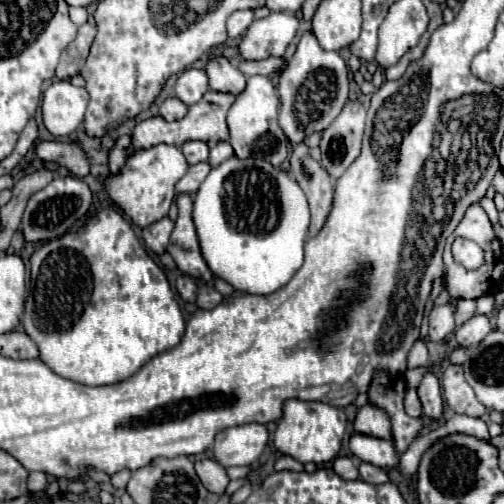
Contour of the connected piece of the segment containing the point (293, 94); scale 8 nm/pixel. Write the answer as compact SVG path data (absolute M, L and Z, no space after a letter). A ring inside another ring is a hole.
M303 32L297 52L293 54L287 70L279 76L279 124L291 144L303 142L309 134L325 130L347 102L349 94L349 68L339 52L327 52L319 46L313 32Z

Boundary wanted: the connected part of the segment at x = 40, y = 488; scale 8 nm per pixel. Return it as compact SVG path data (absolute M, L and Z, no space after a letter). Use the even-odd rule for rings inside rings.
M31 472L31 474L29 474L27 488L29 488L29 492L33 492L33 494L45 492L45 488L47 488L47 474L45 474L45 472Z

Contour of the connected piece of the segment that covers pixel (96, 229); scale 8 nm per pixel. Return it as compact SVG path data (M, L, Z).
M105 208L101 210L95 218L91 218L85 226L81 226L77 232L69 232L57 240L45 242L43 246L39 246L33 256L31 256L31 294L25 302L25 314L23 314L23 326L25 332L29 334L29 338L37 344L39 348L39 358L59 376L65 376L67 380L85 384L85 386L105 386L105 384L115 384L121 382L129 376L133 376L133 372L137 372L141 368L141 364L145 364L145 360L151 360L153 356L157 356L157 352L165 352L165 348L175 348L185 332L185 320L183 314L179 310L179 304L171 292L171 286L163 274L163 270L153 262L153 258L145 252L145 248L139 244L139 238L135 236L131 224L123 218L123 214L119 214L115 208Z

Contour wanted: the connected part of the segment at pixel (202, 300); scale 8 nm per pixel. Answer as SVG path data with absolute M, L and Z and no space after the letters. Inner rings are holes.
M201 284L197 292L197 306L199 308L215 308L223 296L213 288L213 284Z

